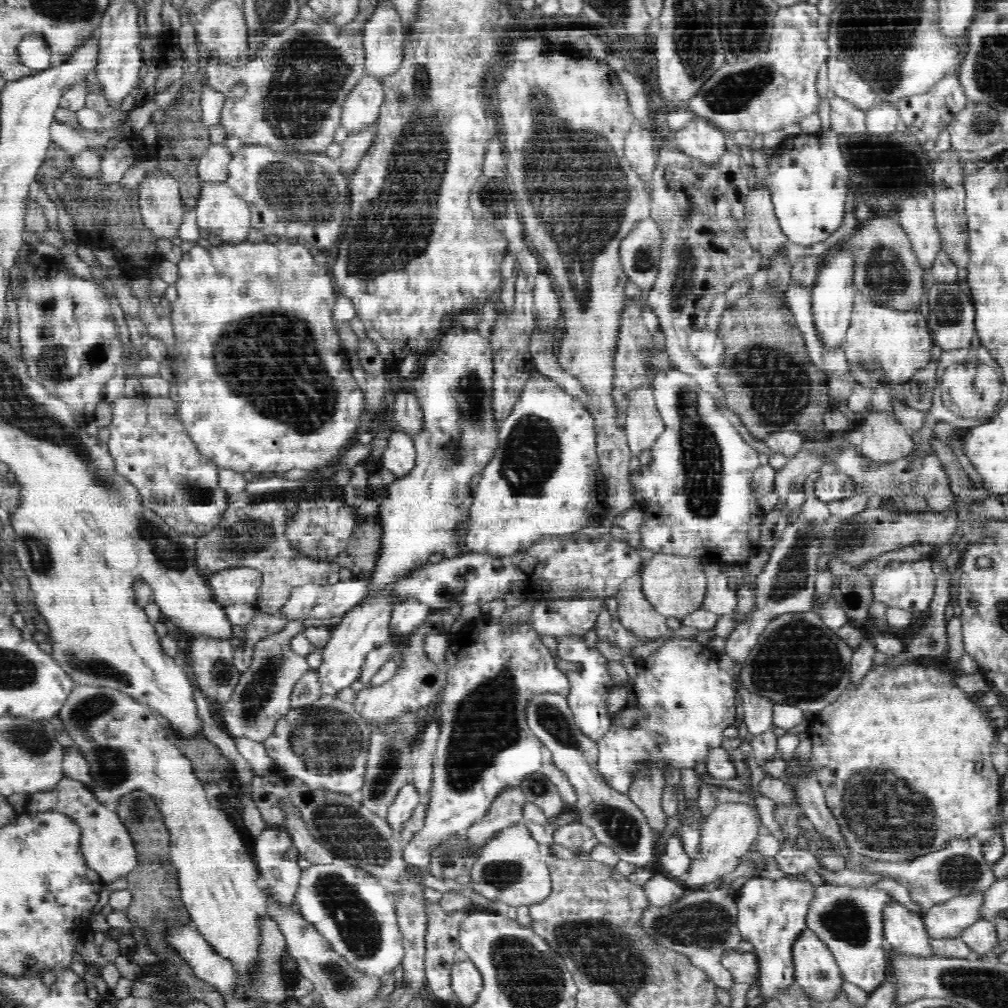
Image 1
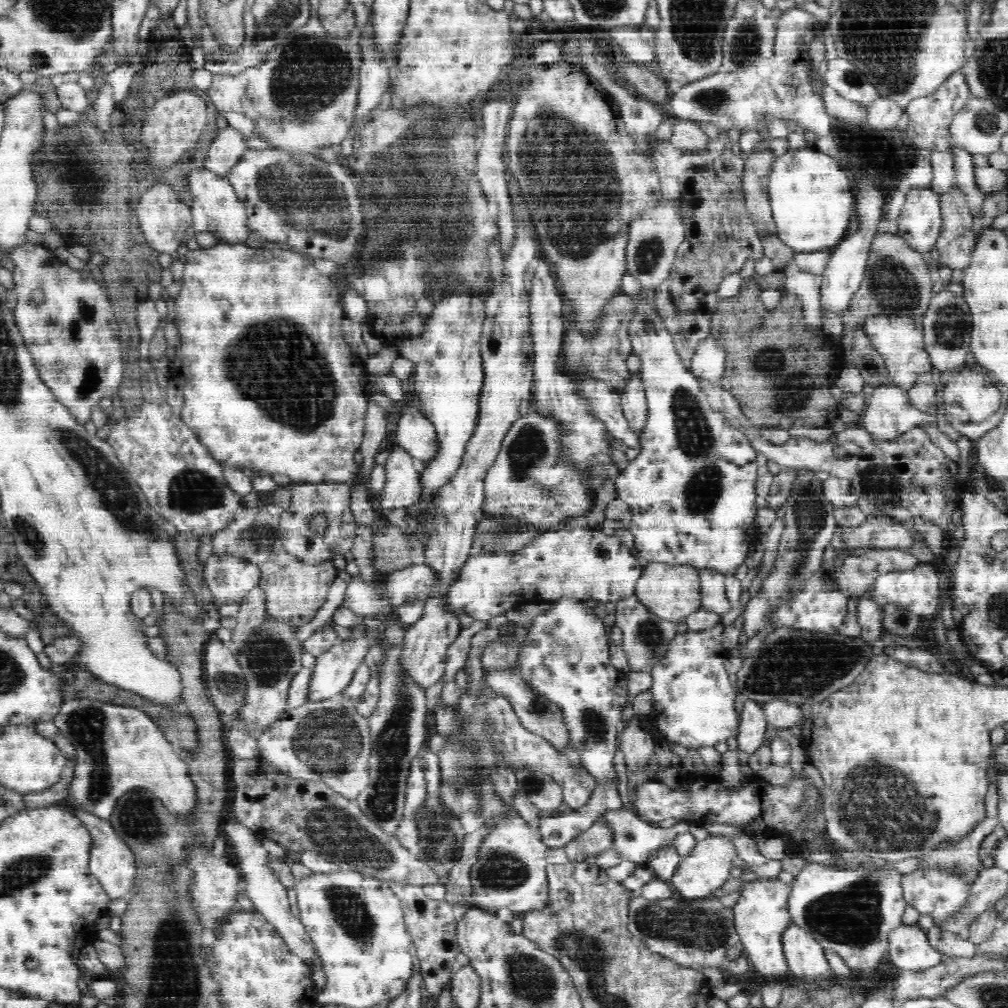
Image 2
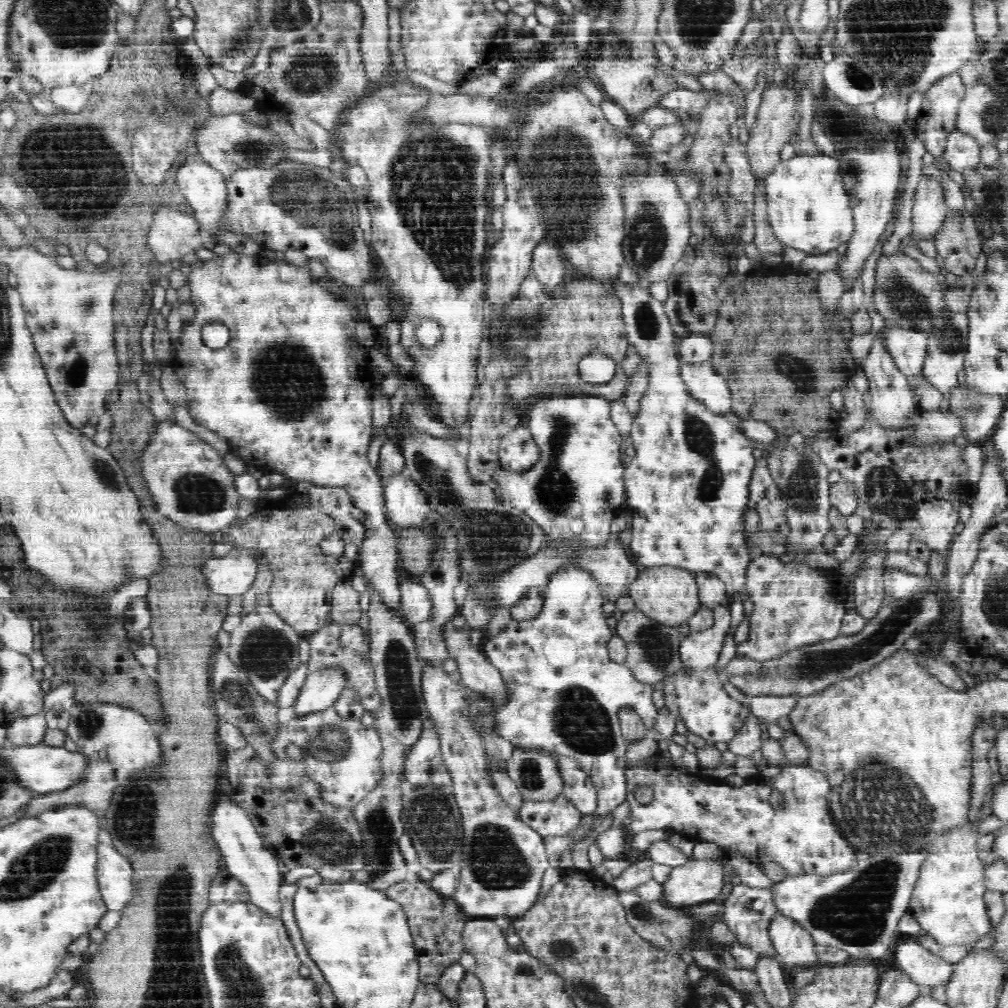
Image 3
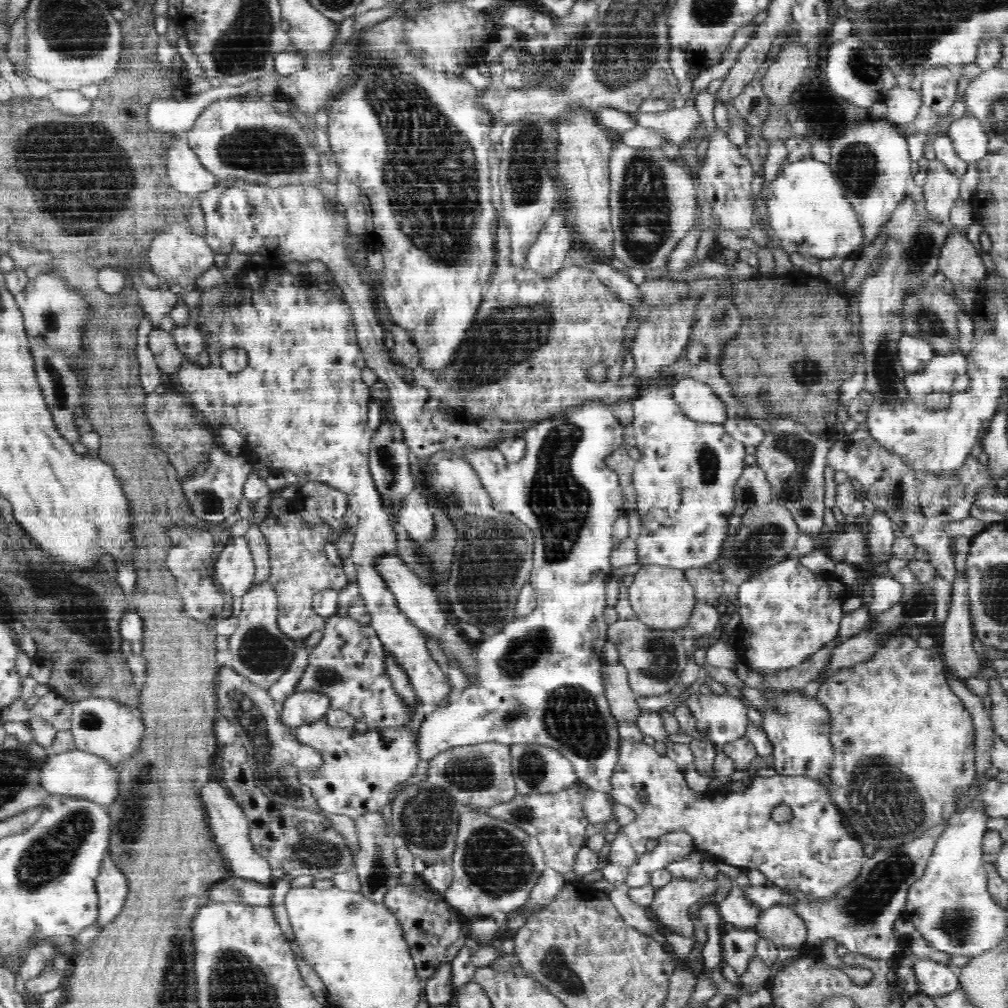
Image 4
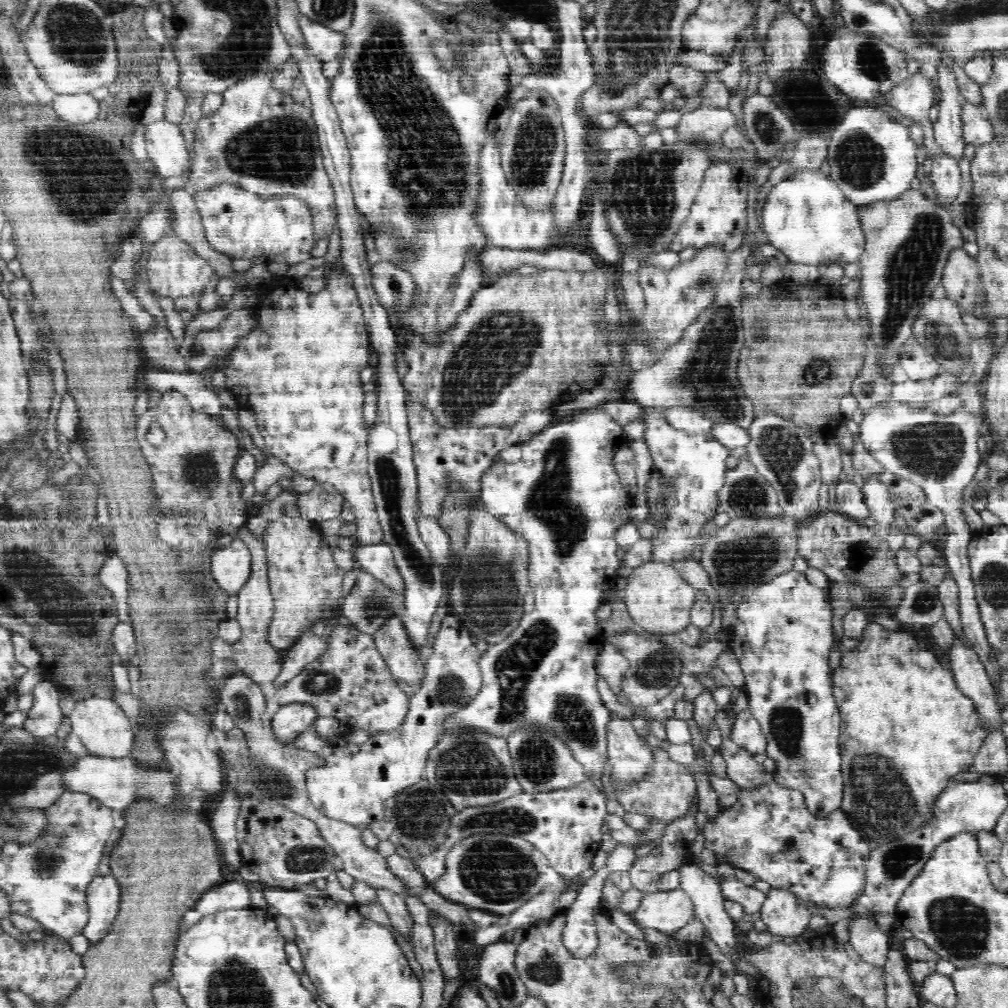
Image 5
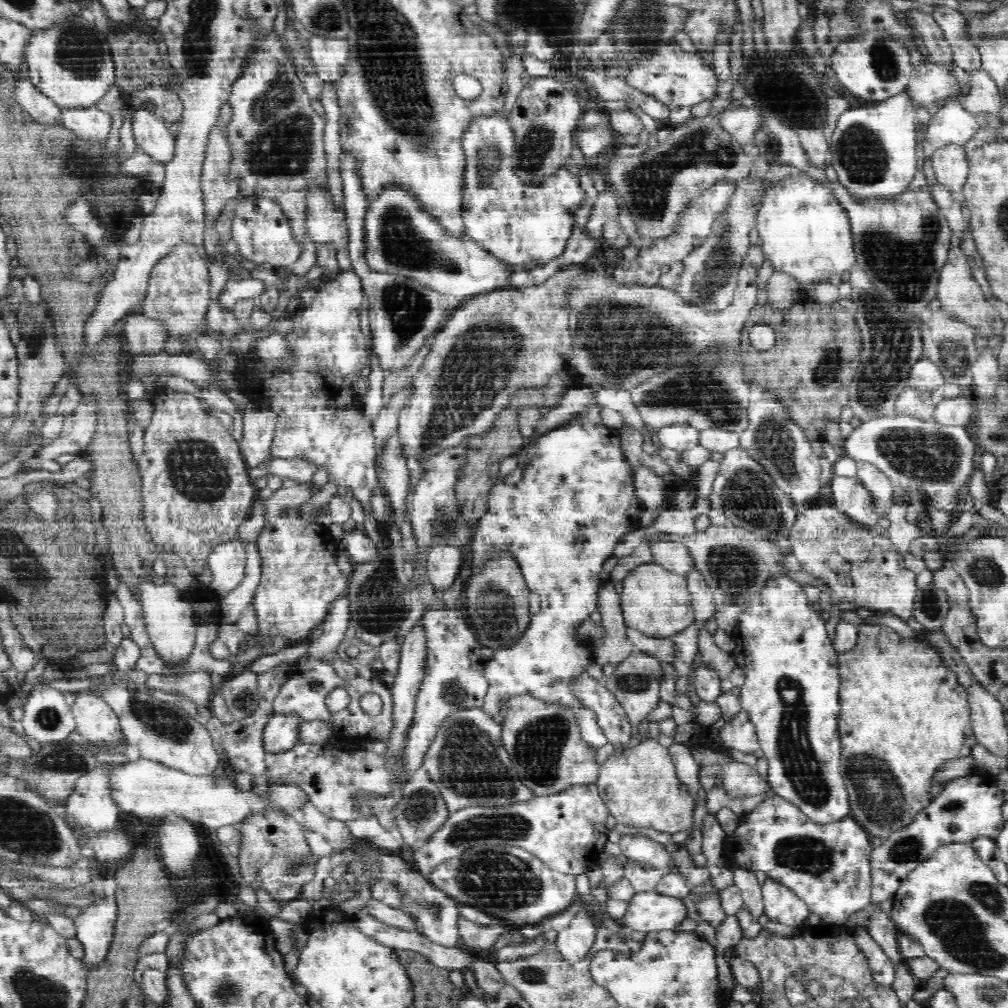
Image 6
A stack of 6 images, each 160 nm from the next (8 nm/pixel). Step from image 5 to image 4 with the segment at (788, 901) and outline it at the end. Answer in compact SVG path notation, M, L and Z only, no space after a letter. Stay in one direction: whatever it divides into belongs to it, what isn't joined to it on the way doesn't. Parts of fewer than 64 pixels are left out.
M767 908L759 918L755 931L760 938L772 941L780 952L800 949L804 953L808 946L808 933L804 921L790 908Z

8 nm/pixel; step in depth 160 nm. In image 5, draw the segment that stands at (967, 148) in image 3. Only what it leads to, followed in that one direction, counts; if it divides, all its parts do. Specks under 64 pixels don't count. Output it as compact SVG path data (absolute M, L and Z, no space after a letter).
M965 101L960 108L960 134L965 146L968 144L978 151L984 144L993 142L995 133L982 108Z

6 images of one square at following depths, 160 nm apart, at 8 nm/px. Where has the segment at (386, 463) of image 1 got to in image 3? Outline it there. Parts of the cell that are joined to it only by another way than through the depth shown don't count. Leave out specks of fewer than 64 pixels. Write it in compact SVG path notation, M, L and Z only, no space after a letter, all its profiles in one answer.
M403 470L383 480L383 500L388 520L402 528L418 525L431 512L427 495Z

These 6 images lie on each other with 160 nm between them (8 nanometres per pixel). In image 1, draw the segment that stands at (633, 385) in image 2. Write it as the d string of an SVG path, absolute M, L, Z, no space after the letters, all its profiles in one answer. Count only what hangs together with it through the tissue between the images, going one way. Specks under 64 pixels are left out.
M638 387L628 392L629 406L625 417L625 433L632 456L640 458L655 446L666 425L660 416L652 387Z

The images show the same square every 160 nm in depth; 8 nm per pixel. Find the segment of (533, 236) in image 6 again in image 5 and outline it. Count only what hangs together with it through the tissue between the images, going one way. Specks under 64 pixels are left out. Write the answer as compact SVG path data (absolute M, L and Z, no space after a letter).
M494 138L488 140L488 148L484 148L480 164L480 178L484 180L482 223L487 235L491 237L491 246L512 249L528 249L544 251L552 244L552 211L547 210L542 214L528 214L520 203L516 202L516 195L506 183L504 171L500 163L499 143Z

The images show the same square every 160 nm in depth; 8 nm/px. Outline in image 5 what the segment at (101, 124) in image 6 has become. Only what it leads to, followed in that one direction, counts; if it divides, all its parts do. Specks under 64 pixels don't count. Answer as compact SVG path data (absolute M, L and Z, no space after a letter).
M56 93L51 105L60 118L74 124L90 122L99 114L99 101L90 93Z

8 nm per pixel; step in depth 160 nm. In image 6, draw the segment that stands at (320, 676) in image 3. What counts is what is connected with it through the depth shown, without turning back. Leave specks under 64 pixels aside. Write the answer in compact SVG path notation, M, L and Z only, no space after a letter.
M278 712L269 718L263 741L266 752L286 752L298 741L303 717L298 712Z

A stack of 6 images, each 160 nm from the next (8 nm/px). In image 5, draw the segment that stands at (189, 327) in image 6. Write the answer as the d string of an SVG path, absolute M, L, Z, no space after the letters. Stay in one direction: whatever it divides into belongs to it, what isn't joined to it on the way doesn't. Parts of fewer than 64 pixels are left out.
M173 231L153 244L148 254L146 270L150 287L158 295L156 298L160 296L172 299L178 296L199 297L215 273L212 265L192 245Z

